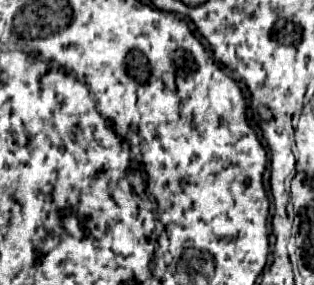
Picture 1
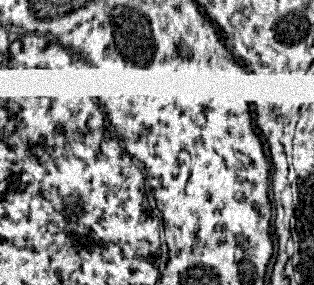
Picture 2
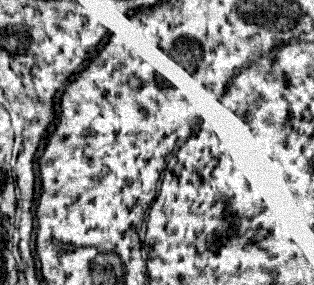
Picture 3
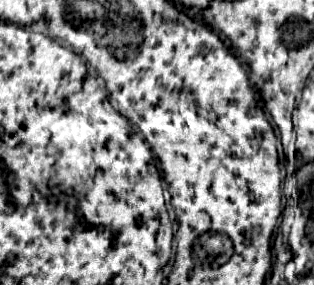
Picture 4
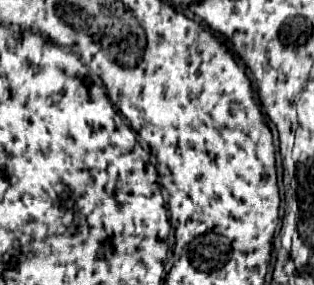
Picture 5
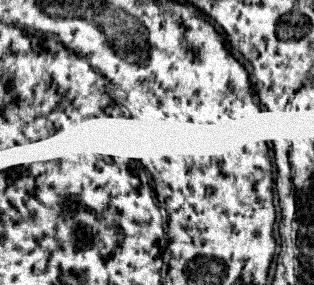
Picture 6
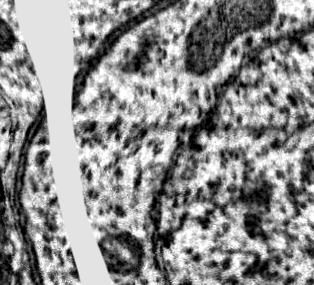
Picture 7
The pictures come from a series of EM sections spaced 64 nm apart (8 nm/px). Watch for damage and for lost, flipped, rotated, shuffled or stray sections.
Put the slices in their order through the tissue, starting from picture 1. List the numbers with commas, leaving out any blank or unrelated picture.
1, 3, 2, 6, 7, 5, 4

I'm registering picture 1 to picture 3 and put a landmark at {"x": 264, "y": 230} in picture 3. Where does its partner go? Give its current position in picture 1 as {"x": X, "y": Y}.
{"x": 41, "y": 223}

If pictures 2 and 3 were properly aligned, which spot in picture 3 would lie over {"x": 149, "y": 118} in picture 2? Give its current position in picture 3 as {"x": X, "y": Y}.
{"x": 158, "y": 117}

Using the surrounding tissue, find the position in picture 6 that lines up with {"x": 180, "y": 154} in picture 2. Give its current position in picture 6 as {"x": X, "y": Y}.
{"x": 181, "y": 167}

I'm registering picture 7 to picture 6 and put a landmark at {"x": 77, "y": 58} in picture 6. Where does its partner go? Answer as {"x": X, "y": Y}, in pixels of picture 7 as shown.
{"x": 247, "y": 70}

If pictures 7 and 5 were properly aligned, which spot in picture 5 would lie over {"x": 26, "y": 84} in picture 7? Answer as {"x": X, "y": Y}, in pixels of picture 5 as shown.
{"x": 274, "y": 83}

